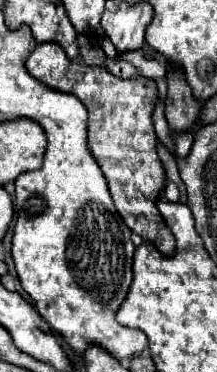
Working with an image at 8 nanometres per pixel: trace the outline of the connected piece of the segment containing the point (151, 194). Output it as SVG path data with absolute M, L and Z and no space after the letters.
M56 43L38 45L30 53L26 69L46 87L72 93L84 103L88 109L90 149L110 185L116 211L132 229L132 233L152 243L162 255L172 255L176 249L174 237L168 231L160 211L156 209L158 197L166 187L166 175L156 153L156 133L152 123L152 111L158 99L156 83L146 77L118 79L104 67L90 67L78 61L70 61L62 47Z

